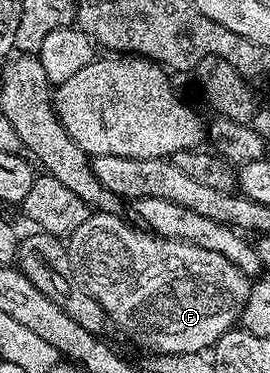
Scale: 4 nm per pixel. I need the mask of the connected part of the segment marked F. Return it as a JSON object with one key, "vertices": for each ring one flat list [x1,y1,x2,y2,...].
{"vertices":[[92,212,69,238,71,265,87,290,107,312,108,322,116,325,129,340,155,355,165,353,203,353,221,335,236,328,251,294,252,282,225,255,205,251,188,241,165,237,142,228,134,229,114,213]]}

